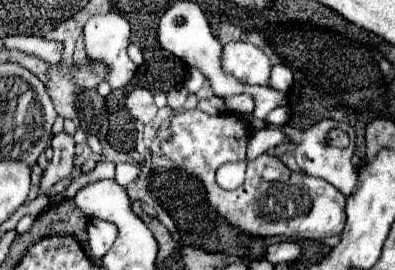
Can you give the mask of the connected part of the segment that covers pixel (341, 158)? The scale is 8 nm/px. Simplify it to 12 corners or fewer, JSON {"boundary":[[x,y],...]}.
{"boundary":[[320,120],[302,132],[296,162],[308,176],[322,178],[344,196],[356,188],[348,148],[326,142],[338,122]]}

